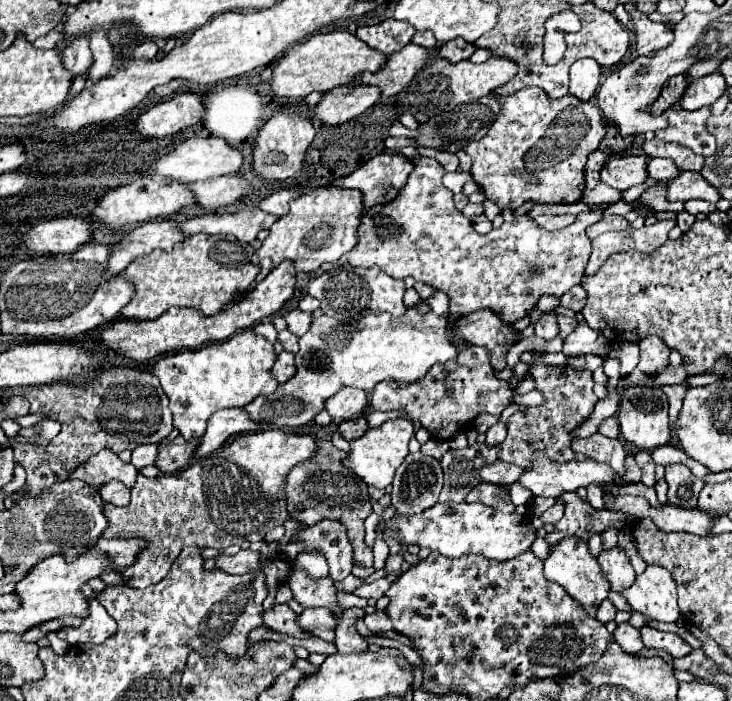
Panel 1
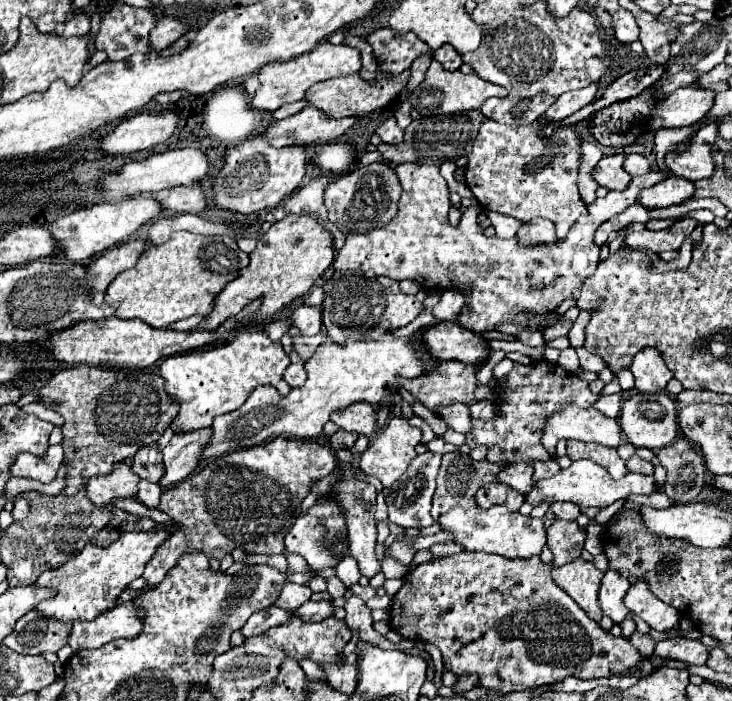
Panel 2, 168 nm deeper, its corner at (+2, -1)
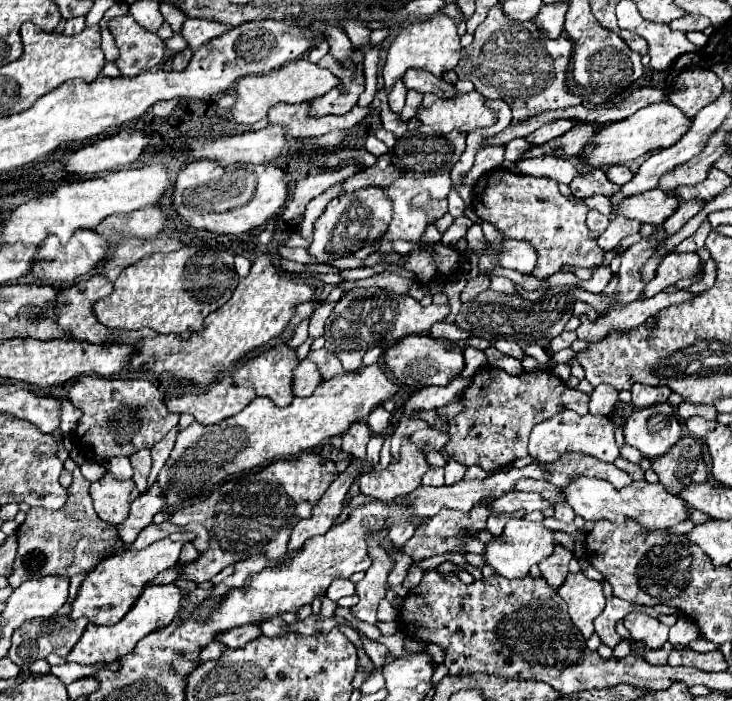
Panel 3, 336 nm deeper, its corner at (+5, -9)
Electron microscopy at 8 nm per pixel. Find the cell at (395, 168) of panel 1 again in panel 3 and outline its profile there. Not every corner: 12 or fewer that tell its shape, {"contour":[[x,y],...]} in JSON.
{"contour":[[368,187],[336,197],[314,223],[318,263],[386,233],[392,203]]}

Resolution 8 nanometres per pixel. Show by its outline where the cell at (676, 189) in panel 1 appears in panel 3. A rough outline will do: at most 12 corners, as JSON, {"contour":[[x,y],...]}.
{"contour":[[660,189],[622,199],[614,209],[628,219],[660,225],[678,199]]}

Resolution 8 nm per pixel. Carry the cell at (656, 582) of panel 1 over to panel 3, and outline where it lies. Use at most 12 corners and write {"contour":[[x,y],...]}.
{"contour":[[644,613],[626,615],[634,649],[662,649],[668,641],[668,627]]}

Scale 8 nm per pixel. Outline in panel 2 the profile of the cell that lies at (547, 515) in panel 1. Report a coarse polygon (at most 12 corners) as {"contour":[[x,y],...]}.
{"contour":[[553,503],[551,511],[559,519],[577,519],[575,503]]}

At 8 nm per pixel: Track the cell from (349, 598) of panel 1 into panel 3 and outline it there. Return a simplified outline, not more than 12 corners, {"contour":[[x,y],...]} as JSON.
{"contour":[[278,615],[262,619],[258,629],[266,637],[282,635],[286,623]]}

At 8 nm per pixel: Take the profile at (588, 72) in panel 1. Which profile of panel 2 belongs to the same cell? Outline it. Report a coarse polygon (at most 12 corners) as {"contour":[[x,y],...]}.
{"contour":[[599,85],[563,93],[545,121],[563,121],[597,97]]}

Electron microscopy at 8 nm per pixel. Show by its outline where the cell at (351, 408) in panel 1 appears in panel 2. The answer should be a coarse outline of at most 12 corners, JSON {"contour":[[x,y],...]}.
{"contour":[[371,403],[333,411],[331,421],[345,431],[373,437],[377,425]]}

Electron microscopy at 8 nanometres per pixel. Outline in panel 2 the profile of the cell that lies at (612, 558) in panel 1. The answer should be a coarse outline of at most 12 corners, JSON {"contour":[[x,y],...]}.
{"contour":[[607,569],[601,579],[603,615],[621,623],[629,609],[623,595],[629,581]]}

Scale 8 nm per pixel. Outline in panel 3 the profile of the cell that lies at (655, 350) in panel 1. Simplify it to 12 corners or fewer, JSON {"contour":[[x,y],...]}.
{"contour":[[632,387],[632,405],[650,407],[668,401],[670,387]]}

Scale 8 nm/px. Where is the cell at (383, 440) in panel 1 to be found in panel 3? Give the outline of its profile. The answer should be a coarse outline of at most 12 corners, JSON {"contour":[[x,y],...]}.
{"contour":[[410,439],[400,461],[358,479],[388,503],[420,487],[428,463]]}

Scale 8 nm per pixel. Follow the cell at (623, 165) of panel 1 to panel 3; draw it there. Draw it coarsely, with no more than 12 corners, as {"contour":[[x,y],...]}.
{"contour":[[602,169],[580,173],[570,191],[576,199],[612,197],[620,187]]}

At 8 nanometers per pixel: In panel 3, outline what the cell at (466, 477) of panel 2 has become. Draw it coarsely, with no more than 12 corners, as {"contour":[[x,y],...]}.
{"contour":[[488,505],[442,511],[418,527],[402,551],[414,561],[462,553],[484,531]]}

